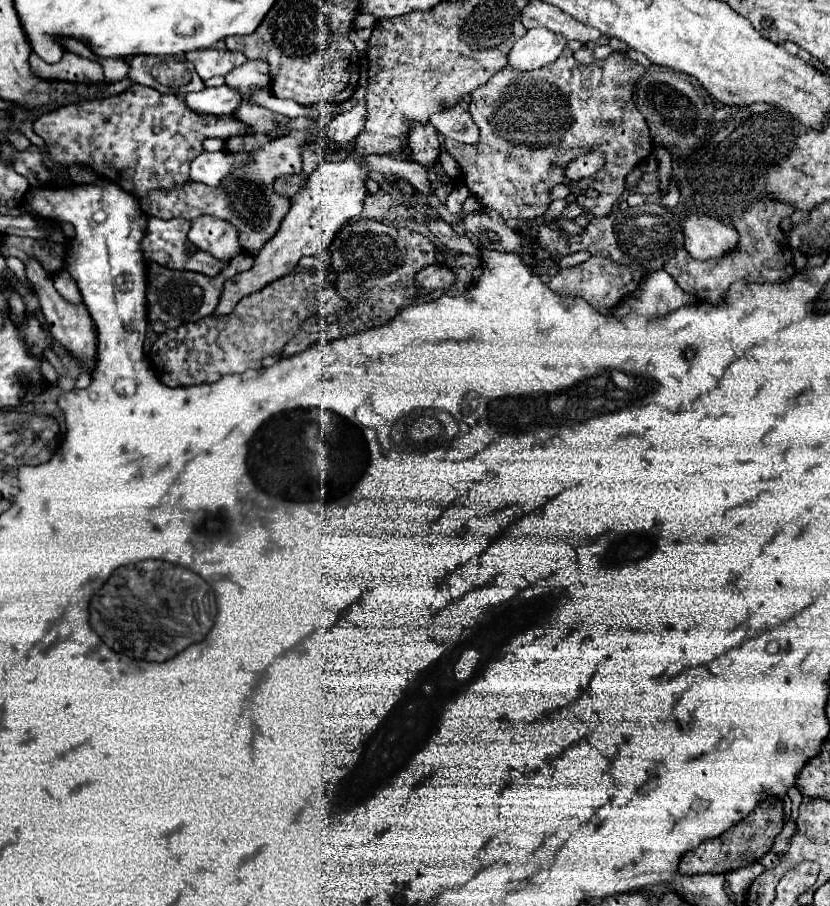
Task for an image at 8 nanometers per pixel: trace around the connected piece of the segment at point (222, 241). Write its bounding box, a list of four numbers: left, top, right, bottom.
[189,216,243,260]

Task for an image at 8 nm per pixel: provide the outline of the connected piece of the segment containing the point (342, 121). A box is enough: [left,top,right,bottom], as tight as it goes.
[327,86,367,150]

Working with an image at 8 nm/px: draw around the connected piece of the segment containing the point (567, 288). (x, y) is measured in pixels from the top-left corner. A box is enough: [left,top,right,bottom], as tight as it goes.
[549,256,641,314]

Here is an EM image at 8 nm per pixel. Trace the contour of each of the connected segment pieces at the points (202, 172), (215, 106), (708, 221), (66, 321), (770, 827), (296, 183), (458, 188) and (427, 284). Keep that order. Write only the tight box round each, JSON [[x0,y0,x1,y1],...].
[[191,152,251,186],[185,84,241,114],[679,214,737,260],[25,260,97,364],[679,804,783,876],[275,174,305,196],[445,182,469,214],[417,264,455,294]]

